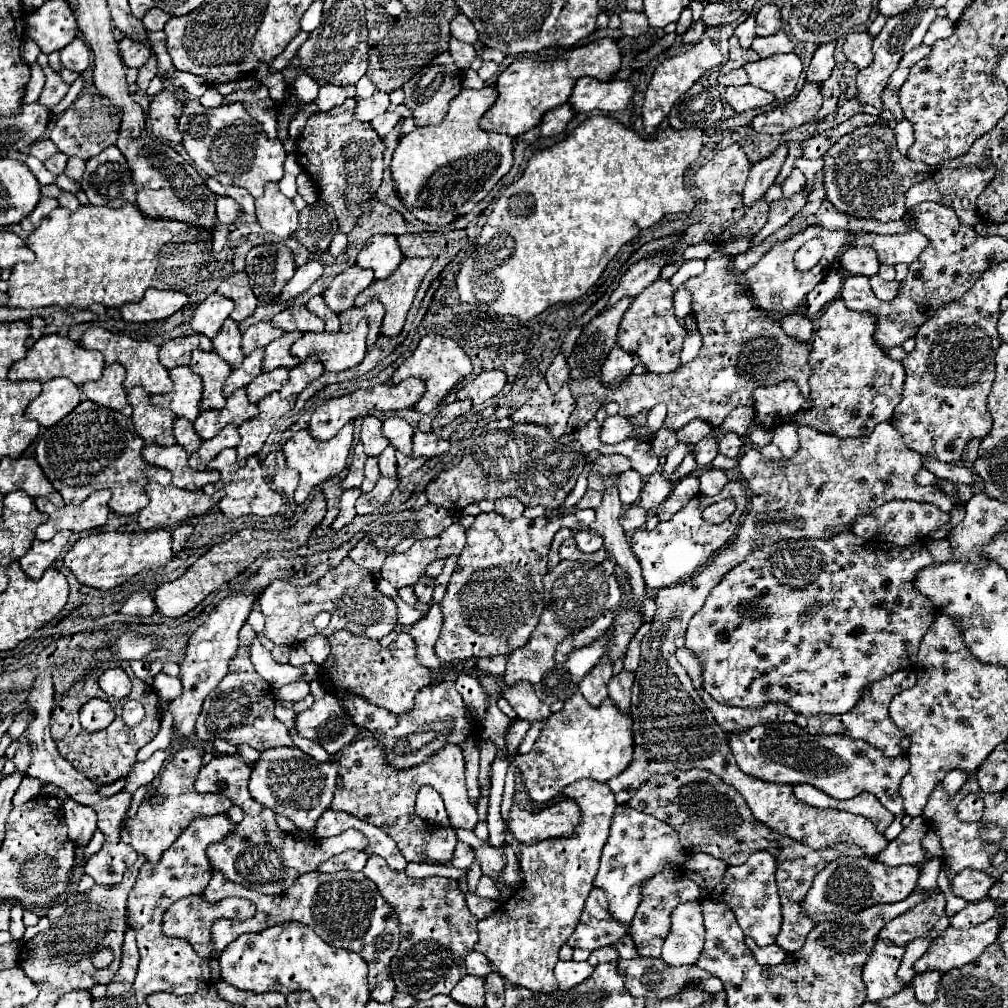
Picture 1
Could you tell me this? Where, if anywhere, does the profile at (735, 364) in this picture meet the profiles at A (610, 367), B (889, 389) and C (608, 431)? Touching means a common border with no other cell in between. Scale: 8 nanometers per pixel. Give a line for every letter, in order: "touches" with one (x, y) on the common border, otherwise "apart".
A: touches (602, 382)
B: touches (808, 379)
C: touches (624, 416)

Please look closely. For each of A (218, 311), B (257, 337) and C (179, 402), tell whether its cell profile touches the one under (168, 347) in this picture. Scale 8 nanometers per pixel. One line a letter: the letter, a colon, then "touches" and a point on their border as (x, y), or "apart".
A: touches (203, 335)
B: apart
C: touches (179, 366)

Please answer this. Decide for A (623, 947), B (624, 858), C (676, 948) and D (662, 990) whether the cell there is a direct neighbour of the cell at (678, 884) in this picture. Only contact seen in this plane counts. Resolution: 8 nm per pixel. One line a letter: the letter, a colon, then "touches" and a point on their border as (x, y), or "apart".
A: touches (634, 944)
B: touches (644, 883)
C: touches (670, 921)
D: touches (649, 956)

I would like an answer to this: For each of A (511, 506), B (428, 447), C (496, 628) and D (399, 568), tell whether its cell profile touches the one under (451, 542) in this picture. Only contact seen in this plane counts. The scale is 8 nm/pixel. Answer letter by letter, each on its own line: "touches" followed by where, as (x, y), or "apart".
A: apart
B: apart
C: touches (464, 543)
D: touches (438, 545)

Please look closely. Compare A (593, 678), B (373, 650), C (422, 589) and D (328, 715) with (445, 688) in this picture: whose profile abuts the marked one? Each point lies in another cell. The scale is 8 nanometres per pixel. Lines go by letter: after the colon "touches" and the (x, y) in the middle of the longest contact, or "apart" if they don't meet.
A: apart
B: touches (384, 707)
C: apart
D: touches (352, 719)

